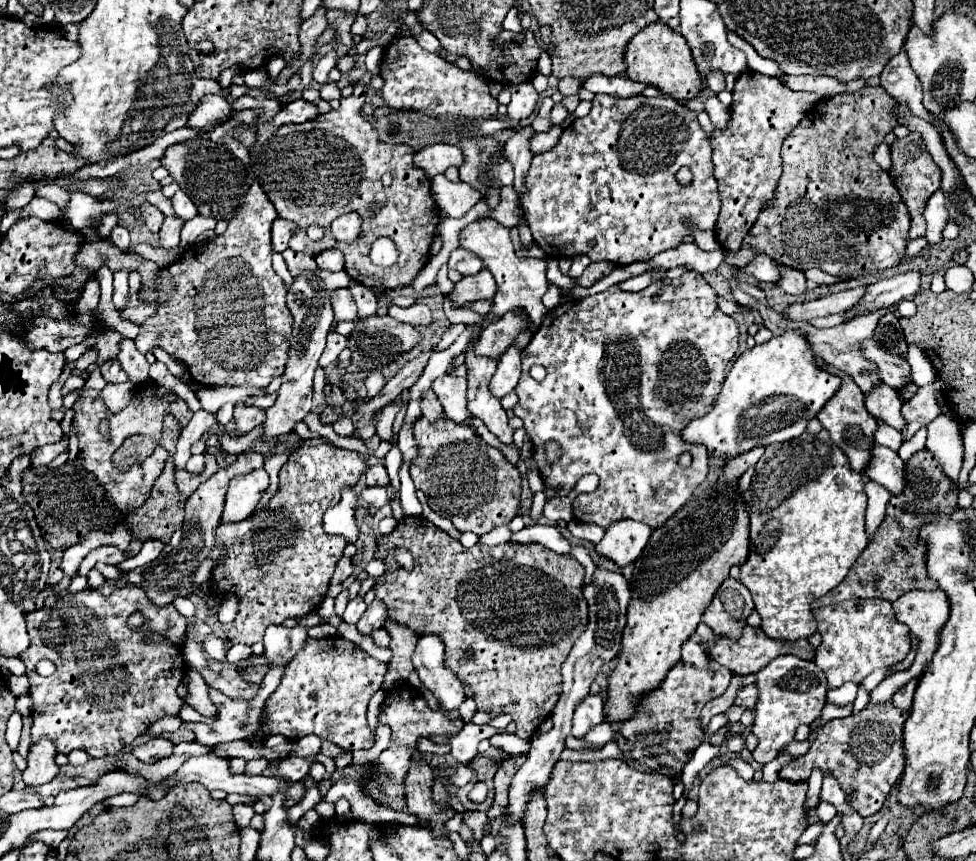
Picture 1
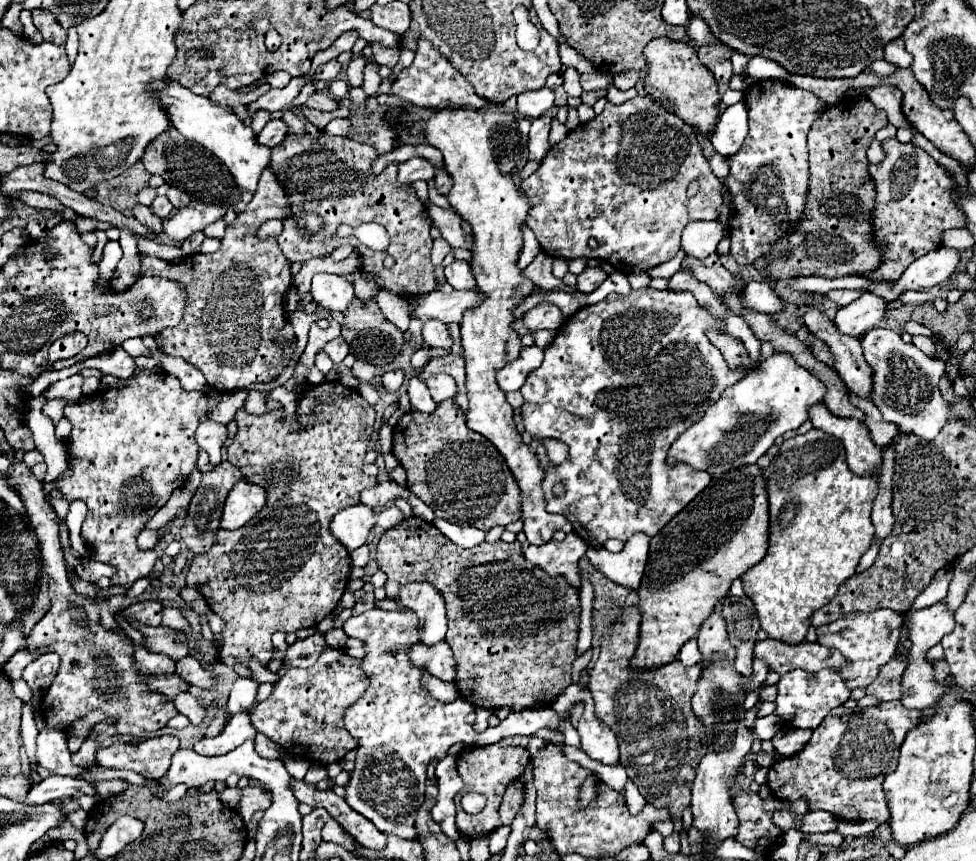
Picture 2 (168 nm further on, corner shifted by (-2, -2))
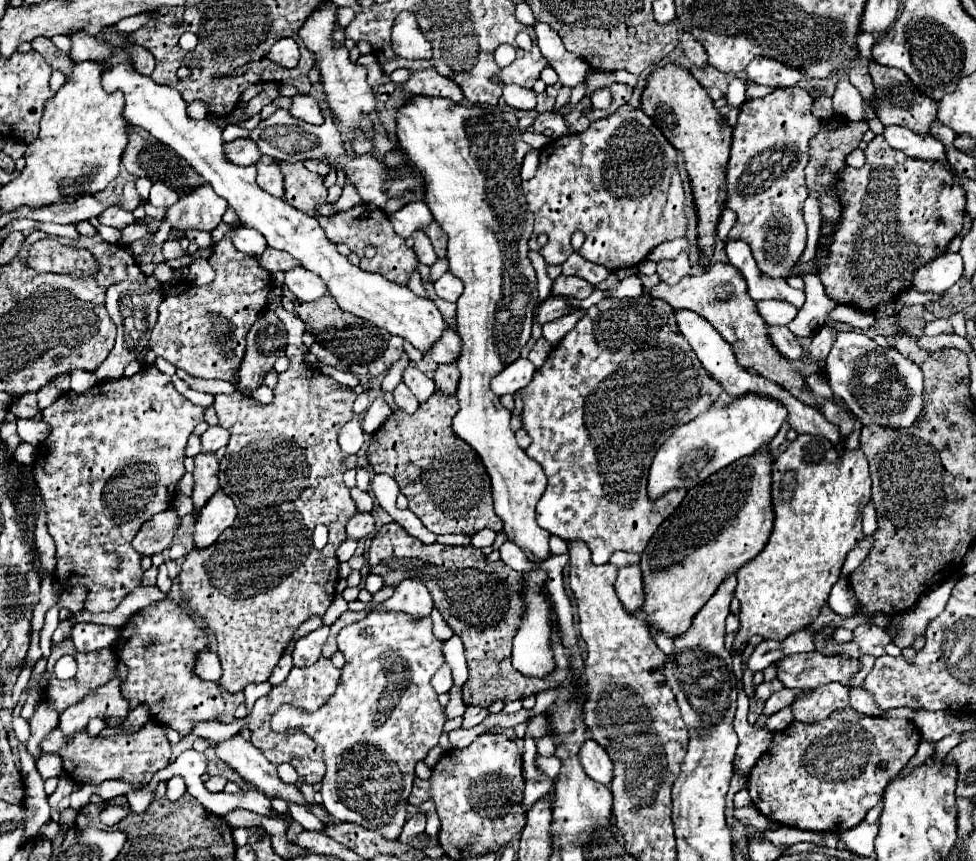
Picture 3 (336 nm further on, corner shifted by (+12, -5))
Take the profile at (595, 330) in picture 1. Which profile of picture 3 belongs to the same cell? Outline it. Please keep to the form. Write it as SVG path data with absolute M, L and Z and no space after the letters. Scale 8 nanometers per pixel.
M640 295L636 299L624 297L624 299L602 299L598 305L590 307L582 319L576 323L576 327L572 331L568 331L556 347L552 347L552 351L548 353L546 361L542 363L540 369L536 369L532 381L522 387L518 391L522 395L524 401L524 409L522 409L522 427L526 429L526 433L532 437L530 447L526 449L526 453L538 461L548 477L548 487L544 491L544 495L538 501L536 507L536 521L550 531L552 535L558 535L562 539L566 539L568 543L574 539L580 539L588 545L590 553L592 553L592 561L596 565L608 563L610 555L620 549L620 551L632 551L632 553L640 553L642 547L646 547L646 543L650 541L650 537L654 535L654 531L660 527L660 523L680 505L680 501L686 495L686 489L672 489L668 493L664 493L658 499L650 499L648 491L646 491L646 479L648 479L648 467L652 463L654 453L660 449L660 445L684 423L692 421L694 417L698 417L700 413L704 413L722 393L722 387L716 379L712 379L706 369L702 367L702 363L698 363L698 357L694 355L692 347L686 343L684 335L678 329L676 323L676 311L662 299L654 299L648 295Z

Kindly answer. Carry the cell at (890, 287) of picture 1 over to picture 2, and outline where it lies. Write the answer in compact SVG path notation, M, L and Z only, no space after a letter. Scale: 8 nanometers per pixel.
M864 292L858 300L854 300L852 304L840 308L836 312L836 328L842 334L860 338L864 332L872 330L876 324L880 324L886 316L886 300Z

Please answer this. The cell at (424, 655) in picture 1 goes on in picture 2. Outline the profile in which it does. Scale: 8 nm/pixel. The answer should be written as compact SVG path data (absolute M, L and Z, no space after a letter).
M428 582L406 584L396 602L404 608L414 610L420 618L420 638L422 644L438 644L446 636L446 608L442 594Z

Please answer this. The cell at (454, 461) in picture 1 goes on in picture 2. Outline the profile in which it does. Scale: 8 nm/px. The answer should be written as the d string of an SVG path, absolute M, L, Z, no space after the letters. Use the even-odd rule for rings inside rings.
M454 400L440 402L432 414L422 414L416 410L406 412L394 426L392 452L406 470L408 488L422 498L438 518L454 524L472 524L484 532L520 518L520 488L504 458L482 434L476 434L466 426L464 412ZM470 446L482 446L482 452L478 448L470 452Z

